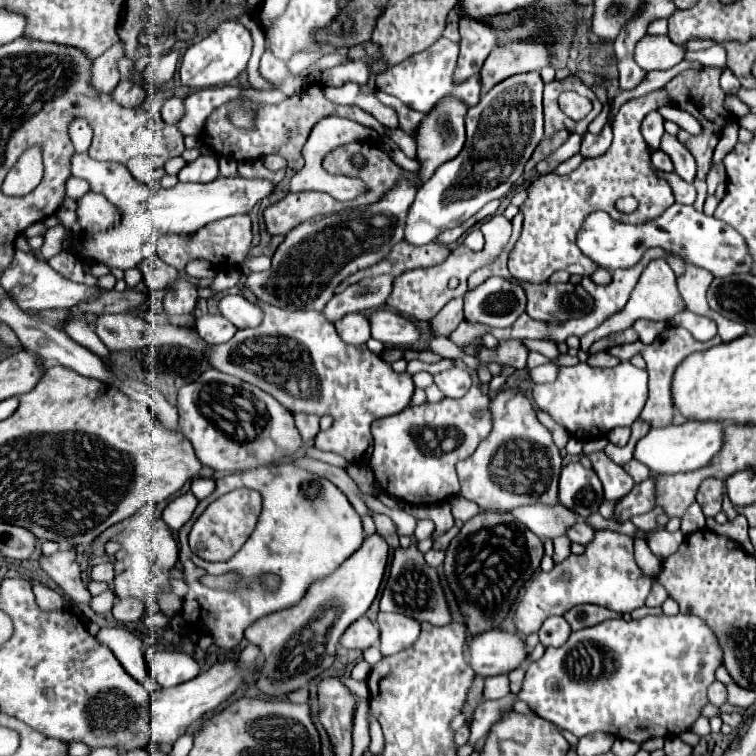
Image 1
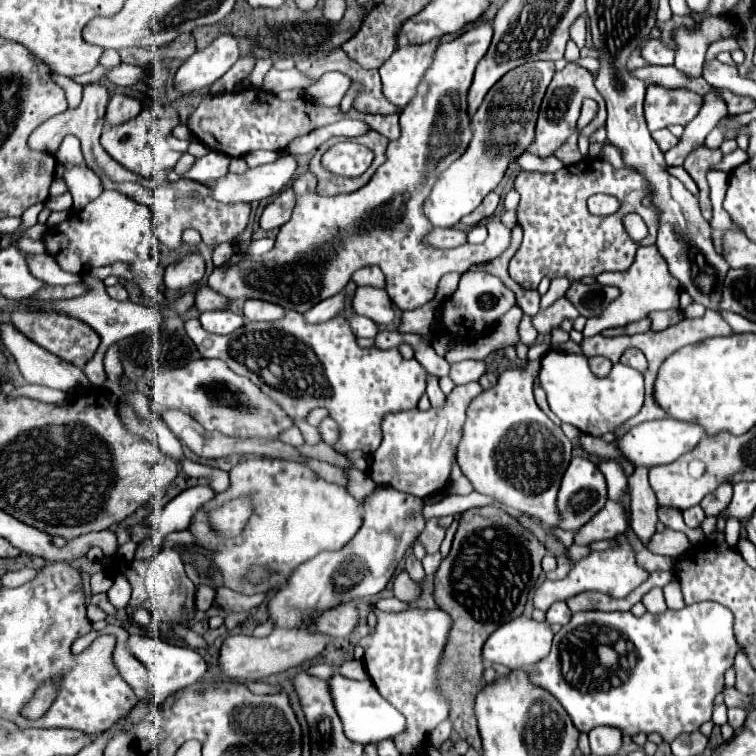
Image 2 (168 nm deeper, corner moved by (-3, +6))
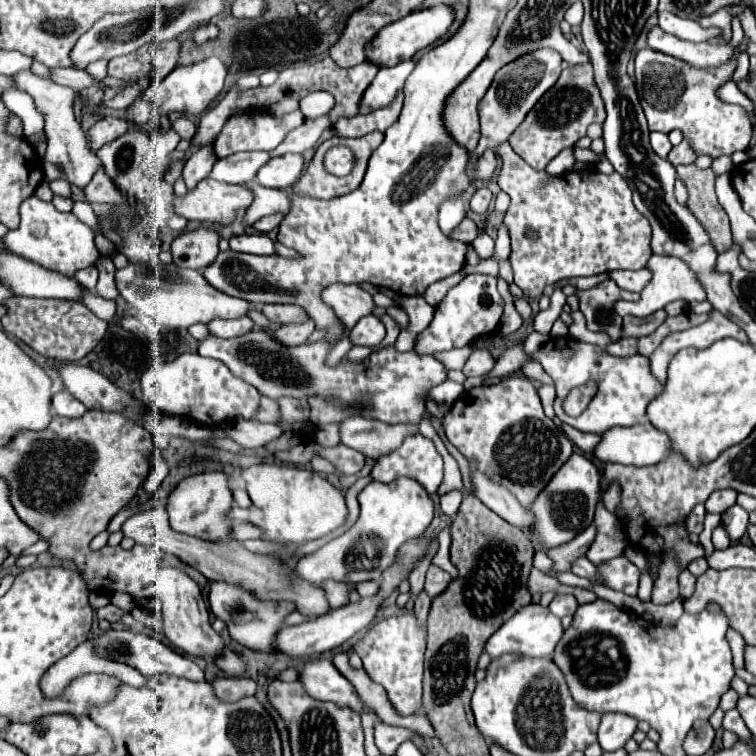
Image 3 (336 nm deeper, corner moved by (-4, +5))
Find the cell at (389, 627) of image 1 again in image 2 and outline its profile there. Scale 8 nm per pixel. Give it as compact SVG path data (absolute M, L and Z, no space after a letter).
M378 598L376 606L378 606L380 610L386 610L386 612L400 612L400 610L406 610L406 608L408 608L406 602L400 602L400 600L396 600L396 598Z

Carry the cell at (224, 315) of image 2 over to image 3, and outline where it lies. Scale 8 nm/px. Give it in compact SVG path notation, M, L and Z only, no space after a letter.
M237 317L237 319L213 319L207 323L209 333L217 335L217 337L237 337L241 333L249 333L249 329L253 329L253 321L249 317Z

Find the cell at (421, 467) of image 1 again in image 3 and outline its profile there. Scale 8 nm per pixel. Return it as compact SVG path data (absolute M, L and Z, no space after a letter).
M413 433L413 435L407 435L395 451L381 455L377 459L377 463L371 471L371 477L373 477L373 481L381 481L381 483L391 483L399 477L409 477L409 479L415 479L419 485L423 485L423 489L431 495L437 491L437 487L443 481L443 459L431 439L427 439L421 433Z

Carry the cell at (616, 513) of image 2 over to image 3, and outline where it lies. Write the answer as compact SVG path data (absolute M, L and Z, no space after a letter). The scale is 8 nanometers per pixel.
M589 525L583 533L579 533L575 539L571 539L569 543L565 545L559 545L555 549L549 549L549 557L555 561L555 569L557 571L567 571L569 569L569 561L575 561L577 557L585 555L589 545L595 541L595 535L597 535L597 529L595 525Z

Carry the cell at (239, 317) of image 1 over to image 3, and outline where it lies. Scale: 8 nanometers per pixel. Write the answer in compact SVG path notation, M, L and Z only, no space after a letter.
M259 305L259 311L277 325L285 325L285 323L297 323L297 321L305 321L307 313L297 307L297 305Z

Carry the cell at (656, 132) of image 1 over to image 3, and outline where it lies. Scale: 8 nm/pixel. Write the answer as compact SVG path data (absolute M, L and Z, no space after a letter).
M653 49L637 51L635 79L649 129L661 133L681 129L683 135L691 139L697 155L707 153L711 157L719 157L745 151L753 137L753 125L747 117L747 111L739 105L727 105L715 95L717 87L731 79L733 71L735 65L729 65L729 69L689 69L689 65L683 61Z

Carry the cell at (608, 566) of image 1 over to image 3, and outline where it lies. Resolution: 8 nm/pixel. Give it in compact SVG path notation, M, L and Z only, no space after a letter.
M615 557L597 565L599 577L613 591L621 591L625 595L637 595L639 587L639 569L627 557Z

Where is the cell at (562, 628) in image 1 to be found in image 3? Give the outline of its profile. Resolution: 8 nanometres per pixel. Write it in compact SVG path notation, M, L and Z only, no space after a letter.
M555 595L555 599L549 603L549 611L555 617L565 617L565 615L573 615L577 609L577 599L573 595Z

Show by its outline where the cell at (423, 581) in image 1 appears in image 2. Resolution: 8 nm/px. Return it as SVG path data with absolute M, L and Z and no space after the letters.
M402 570L402 572L394 578L394 596L396 596L398 600L410 602L410 600L414 600L418 594L420 594L420 584L416 584L414 580L410 580L408 572Z

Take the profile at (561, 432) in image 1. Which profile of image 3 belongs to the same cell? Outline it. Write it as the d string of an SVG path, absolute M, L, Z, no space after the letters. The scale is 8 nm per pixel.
M541 385L541 387L537 389L537 393L539 393L539 397L541 397L545 415L553 419L553 417L555 417L555 413L553 413L553 399L555 399L555 389L553 389L553 385Z

